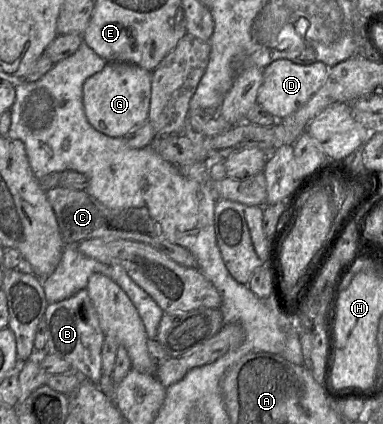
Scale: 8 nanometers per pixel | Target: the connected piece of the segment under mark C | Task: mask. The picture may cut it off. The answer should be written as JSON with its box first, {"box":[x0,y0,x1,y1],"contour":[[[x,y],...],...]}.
{"box":[46,186,197,268],"contour":[[[61,186],[46,191],[46,197],[54,211],[64,246],[94,238],[131,240],[152,246],[182,266],[197,268],[197,261],[192,253],[165,239],[160,225],[151,218],[145,207],[112,209],[100,203],[85,190],[72,190]]]}

